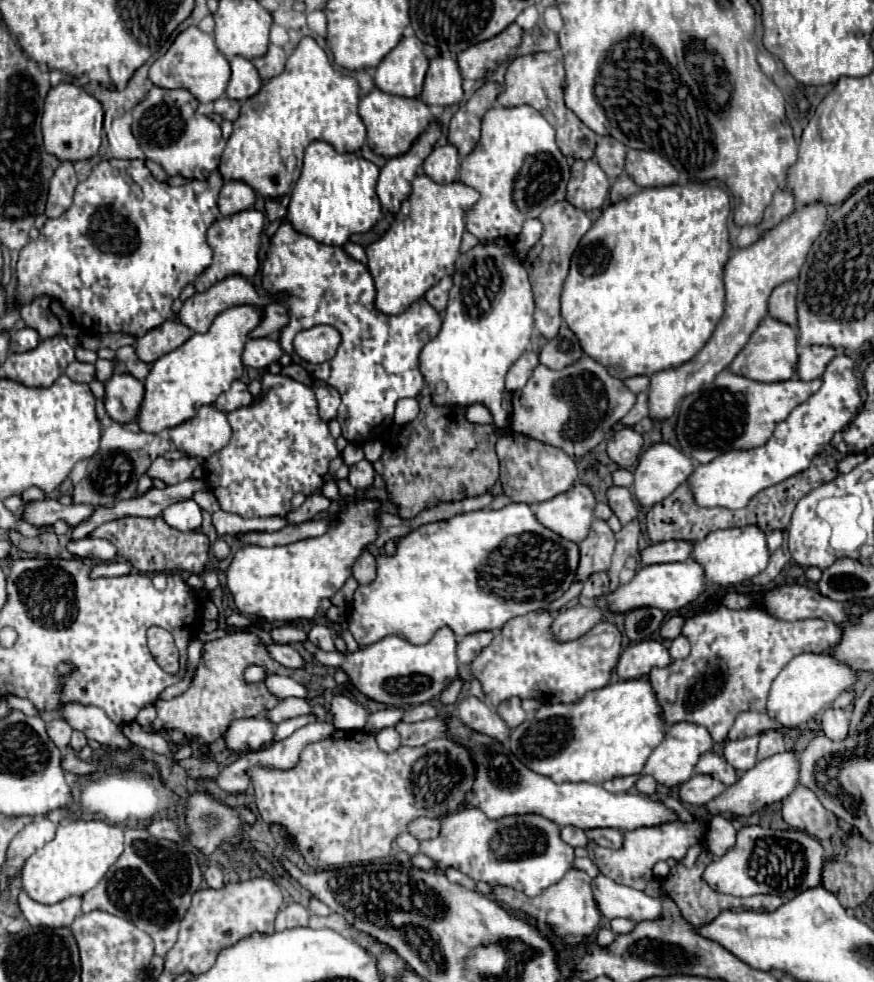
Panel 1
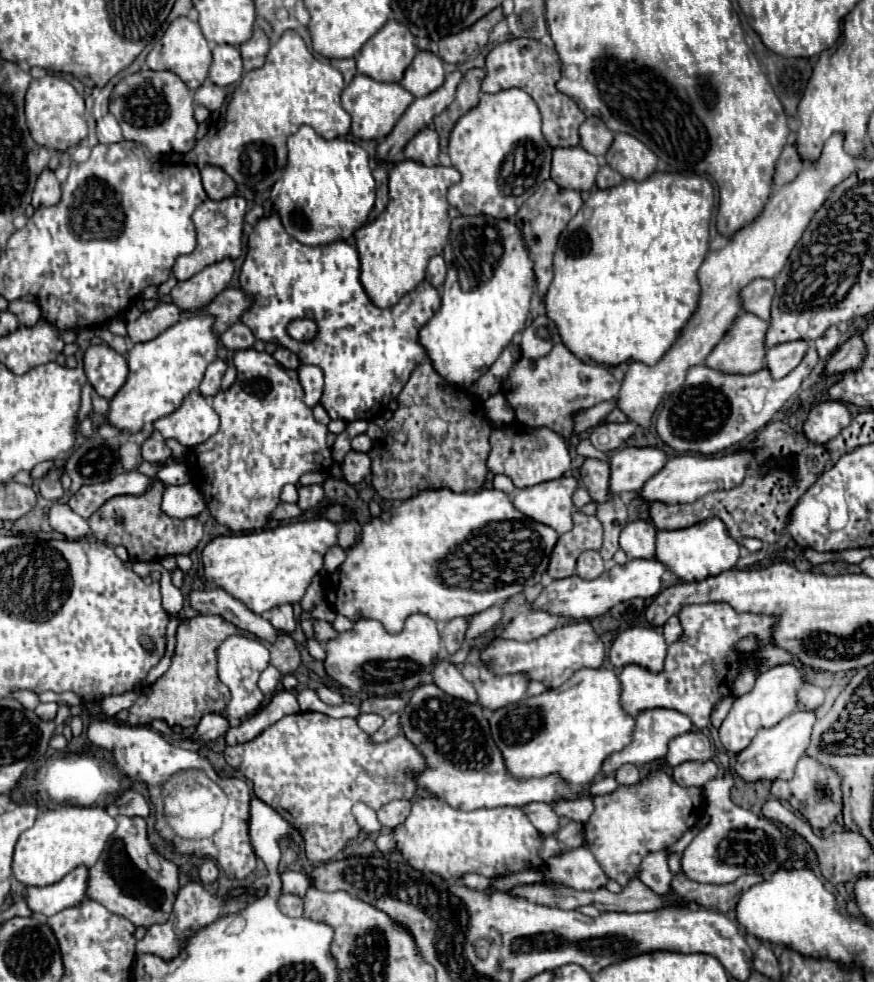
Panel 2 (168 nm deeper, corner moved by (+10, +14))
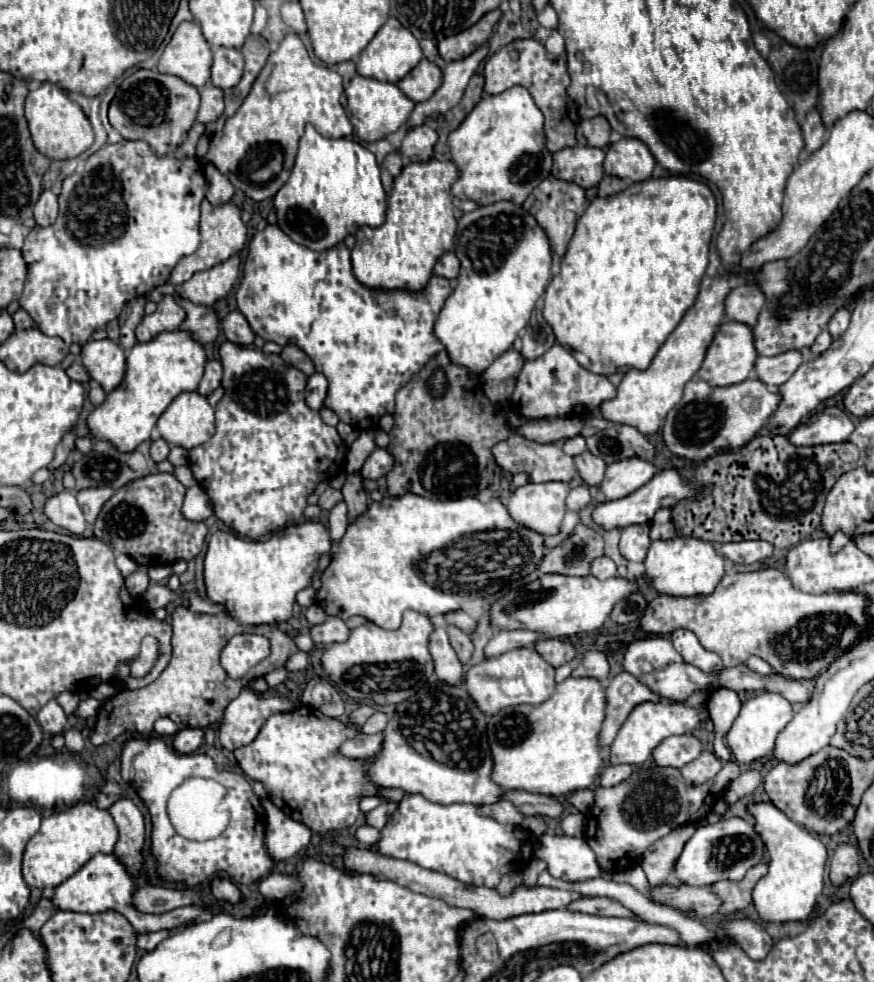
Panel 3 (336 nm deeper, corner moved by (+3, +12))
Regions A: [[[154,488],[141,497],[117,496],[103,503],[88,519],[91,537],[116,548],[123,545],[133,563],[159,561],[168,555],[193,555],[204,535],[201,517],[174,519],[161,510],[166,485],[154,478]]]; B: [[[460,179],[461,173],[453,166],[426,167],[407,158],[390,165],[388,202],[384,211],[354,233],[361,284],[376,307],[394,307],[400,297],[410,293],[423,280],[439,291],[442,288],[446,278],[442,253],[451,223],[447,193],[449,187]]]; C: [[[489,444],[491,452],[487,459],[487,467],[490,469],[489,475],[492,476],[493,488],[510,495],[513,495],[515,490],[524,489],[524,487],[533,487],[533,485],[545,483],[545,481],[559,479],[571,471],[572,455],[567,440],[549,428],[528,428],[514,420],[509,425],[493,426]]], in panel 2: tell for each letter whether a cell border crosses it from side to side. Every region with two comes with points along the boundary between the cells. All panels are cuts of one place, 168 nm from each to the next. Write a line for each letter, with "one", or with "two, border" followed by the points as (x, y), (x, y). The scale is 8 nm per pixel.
A: one
B: two, border (441, 255), (436, 254), (428, 261), (425, 271), (426, 279)
C: two, border (492, 476), (495, 473), (504, 474), (515, 489)

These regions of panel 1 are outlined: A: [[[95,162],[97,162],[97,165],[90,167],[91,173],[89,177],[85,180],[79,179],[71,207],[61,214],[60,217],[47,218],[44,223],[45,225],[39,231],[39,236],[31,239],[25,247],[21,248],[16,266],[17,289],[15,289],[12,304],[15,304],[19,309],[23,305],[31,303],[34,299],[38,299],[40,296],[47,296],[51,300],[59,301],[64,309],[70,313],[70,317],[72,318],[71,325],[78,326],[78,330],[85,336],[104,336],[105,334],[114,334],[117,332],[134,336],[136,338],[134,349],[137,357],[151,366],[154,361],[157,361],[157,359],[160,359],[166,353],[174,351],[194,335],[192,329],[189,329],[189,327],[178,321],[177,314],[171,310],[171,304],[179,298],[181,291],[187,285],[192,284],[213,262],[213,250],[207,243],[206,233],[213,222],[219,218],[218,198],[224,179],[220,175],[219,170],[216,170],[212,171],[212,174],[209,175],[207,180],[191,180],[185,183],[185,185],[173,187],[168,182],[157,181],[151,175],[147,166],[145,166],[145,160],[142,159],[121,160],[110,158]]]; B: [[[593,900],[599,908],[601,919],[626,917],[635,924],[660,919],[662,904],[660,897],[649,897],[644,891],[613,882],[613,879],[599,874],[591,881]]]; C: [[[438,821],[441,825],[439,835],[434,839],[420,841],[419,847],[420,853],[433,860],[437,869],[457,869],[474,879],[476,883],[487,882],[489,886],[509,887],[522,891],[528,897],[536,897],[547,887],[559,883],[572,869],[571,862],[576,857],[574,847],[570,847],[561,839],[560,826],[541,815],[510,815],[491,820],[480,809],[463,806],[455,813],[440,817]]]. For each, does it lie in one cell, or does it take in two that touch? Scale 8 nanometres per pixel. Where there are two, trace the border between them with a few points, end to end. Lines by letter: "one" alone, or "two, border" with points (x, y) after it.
A: two, border (176, 319), (169, 318), (164, 320), (159, 325), (154, 326), (136, 338)
B: one
C: one

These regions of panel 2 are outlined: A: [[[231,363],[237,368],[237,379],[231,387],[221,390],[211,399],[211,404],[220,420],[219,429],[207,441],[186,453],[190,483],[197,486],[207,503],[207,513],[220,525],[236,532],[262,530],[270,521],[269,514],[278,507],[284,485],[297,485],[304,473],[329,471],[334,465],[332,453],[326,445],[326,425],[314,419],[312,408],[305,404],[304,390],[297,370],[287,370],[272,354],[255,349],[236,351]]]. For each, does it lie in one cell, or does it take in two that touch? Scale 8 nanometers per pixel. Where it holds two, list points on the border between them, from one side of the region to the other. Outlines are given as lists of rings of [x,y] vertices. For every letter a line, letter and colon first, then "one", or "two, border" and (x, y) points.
A: one

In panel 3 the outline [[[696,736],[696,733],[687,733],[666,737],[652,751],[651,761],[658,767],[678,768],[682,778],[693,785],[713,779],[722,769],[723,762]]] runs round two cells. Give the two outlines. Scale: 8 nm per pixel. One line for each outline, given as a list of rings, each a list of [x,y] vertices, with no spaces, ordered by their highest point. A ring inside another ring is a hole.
[[[696,733],[672,735],[654,748],[651,761],[658,767],[681,767],[693,761],[702,753],[705,745],[696,739]]]
[[[704,748],[696,759],[681,767],[681,774],[687,783],[699,785],[713,779],[722,766],[723,762],[713,753],[713,750]]]

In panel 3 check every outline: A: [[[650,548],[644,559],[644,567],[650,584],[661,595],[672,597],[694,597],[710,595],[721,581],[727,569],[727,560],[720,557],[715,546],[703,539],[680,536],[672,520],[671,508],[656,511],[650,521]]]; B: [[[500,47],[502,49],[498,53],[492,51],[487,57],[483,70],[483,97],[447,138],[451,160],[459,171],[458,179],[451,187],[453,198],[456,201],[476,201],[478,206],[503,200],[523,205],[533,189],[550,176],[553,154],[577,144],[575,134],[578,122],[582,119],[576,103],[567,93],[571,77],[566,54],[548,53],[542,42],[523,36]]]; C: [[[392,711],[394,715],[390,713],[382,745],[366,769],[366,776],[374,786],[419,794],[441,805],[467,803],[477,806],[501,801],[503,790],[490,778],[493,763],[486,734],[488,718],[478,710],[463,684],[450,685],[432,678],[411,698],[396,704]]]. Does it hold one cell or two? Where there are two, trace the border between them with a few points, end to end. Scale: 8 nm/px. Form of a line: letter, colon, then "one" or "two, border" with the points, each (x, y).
A: two, border (679, 536), (665, 540), (651, 541)
B: two, border (484, 93), (496, 94), (511, 86), (523, 86), (544, 119), (545, 148), (552, 154)
C: one

